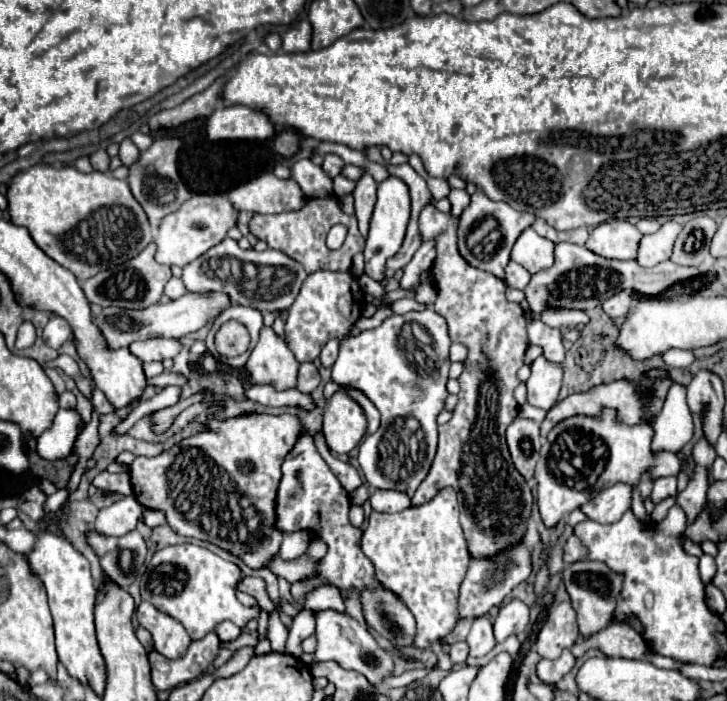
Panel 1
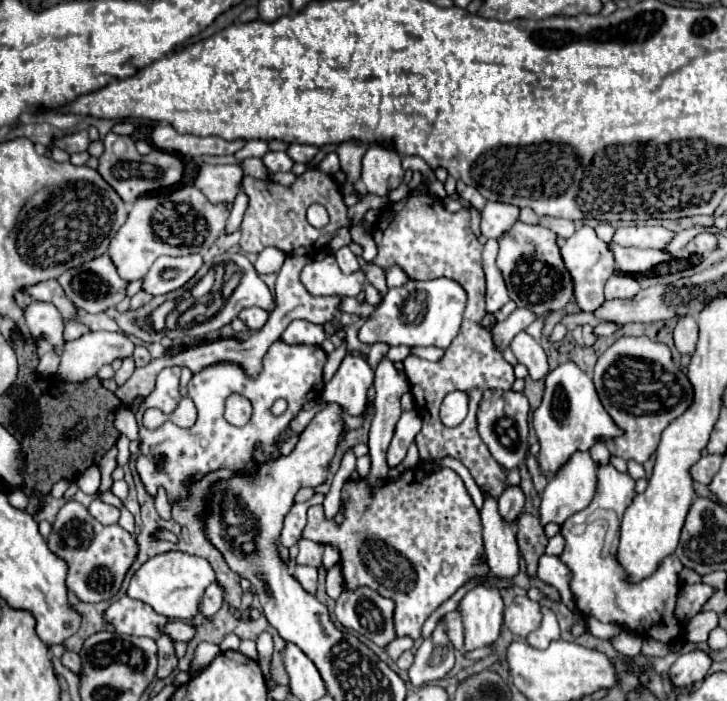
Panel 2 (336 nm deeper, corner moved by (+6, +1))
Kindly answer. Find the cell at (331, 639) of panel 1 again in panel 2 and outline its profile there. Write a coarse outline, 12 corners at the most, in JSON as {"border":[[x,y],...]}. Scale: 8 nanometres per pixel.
{"border":[[296,565],[292,575],[304,591],[316,591],[318,569]]}

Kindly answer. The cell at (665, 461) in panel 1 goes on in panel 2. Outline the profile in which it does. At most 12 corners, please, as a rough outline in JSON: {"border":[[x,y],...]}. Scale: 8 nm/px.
{"border":[[576,363],[546,375],[532,413],[544,473],[622,435]]}

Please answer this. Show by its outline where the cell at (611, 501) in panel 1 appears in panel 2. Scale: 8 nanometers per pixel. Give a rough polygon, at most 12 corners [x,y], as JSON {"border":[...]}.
{"border":[[576,451],[540,495],[538,519],[562,525],[596,493],[590,453]]}

